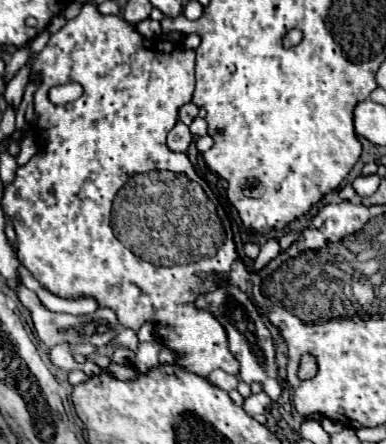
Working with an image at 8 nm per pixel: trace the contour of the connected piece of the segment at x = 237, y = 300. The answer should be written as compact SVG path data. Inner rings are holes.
M221 284L215 292L201 296L197 300L199 308L209 308L213 312L213 316L223 324L223 328L227 330L227 338L229 338L229 350L231 354L239 360L241 368L239 368L239 378L247 384L251 382L259 382L263 386L263 392L271 398L277 400L281 396L281 384L279 384L279 376L277 376L277 362L275 362L275 346L271 340L271 334L267 330L267 326L263 324L261 314L255 310L255 306L251 304L249 296L245 292L241 292L235 286L229 284Z

